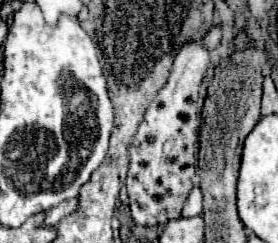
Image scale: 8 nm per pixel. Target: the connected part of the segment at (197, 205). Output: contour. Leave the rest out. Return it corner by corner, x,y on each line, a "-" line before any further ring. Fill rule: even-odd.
194,187
182,209
182,217
196,217
200,213
202,213
202,193
198,187

